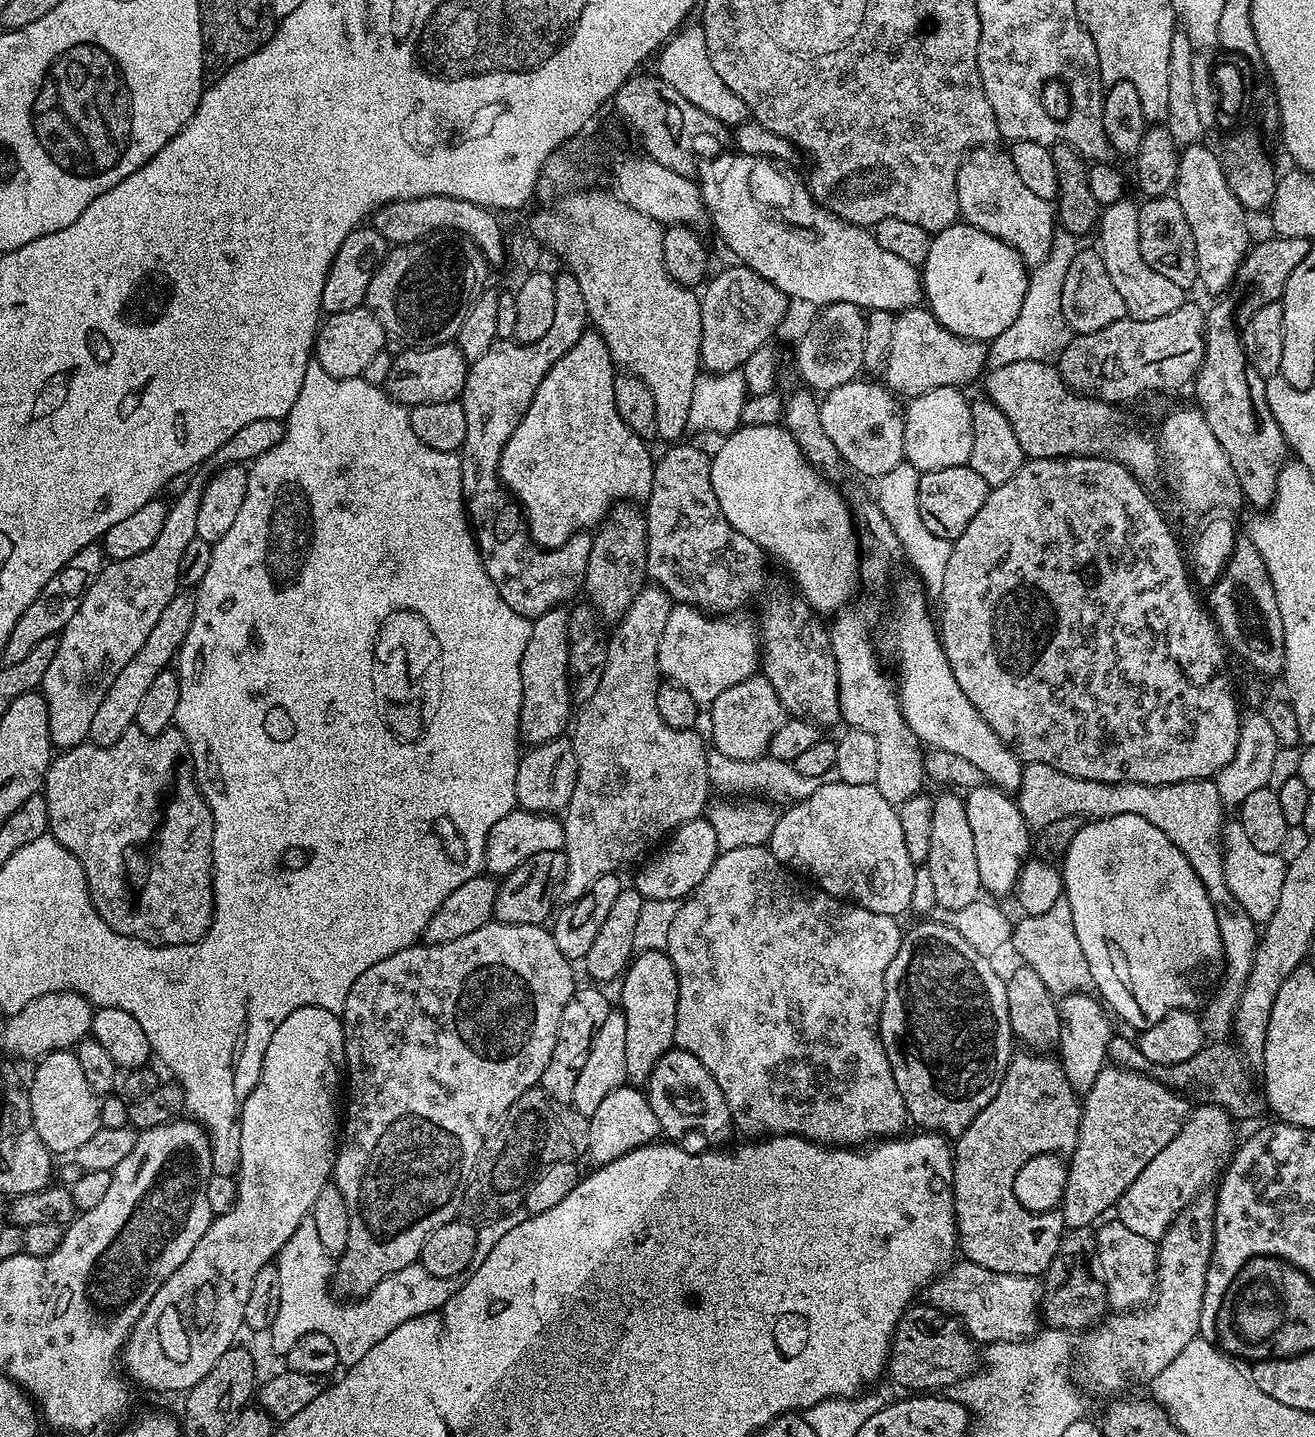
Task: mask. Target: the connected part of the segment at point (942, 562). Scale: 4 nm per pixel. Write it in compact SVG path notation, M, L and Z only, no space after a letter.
M907 462L894 466L894 470L882 474L876 481L876 496L874 502L886 522L894 529L894 534L900 543L903 559L908 559L914 569L915 575L924 586L927 599L932 602L939 601L942 594L942 581L946 574L946 566L950 563L950 550L952 541L938 538L938 534L930 534L922 522L922 514L918 514L918 482L921 472L913 464Z

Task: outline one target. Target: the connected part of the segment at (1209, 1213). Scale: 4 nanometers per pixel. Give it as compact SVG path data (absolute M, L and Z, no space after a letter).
M1205 1190L1187 1204L1177 1214L1174 1222L1166 1230L1166 1234L1158 1242L1156 1250L1156 1291L1150 1306L1139 1310L1129 1310L1119 1314L1105 1315L1091 1330L1083 1333L1084 1345L1080 1348L1080 1361L1075 1361L1074 1368L1080 1371L1078 1384L1081 1389L1089 1388L1092 1392L1112 1392L1119 1384L1127 1380L1144 1380L1150 1382L1178 1354L1182 1354L1185 1346L1200 1336L1200 1319L1202 1318L1202 1294L1206 1290L1206 1274L1208 1263L1212 1257L1214 1246L1214 1222L1216 1221L1216 1197Z

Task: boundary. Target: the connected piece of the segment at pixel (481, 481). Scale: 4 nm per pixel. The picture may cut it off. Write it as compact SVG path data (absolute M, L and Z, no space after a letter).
M567 270L557 271L555 273L556 281L554 282L554 322L550 326L550 331L543 338L538 338L538 342L533 344L518 344L515 342L497 342L490 346L490 350L486 350L486 354L482 354L482 358L471 361L468 366L468 377L466 378L466 386L460 395L460 405L462 410L466 410L466 442L464 447L460 449L458 455L460 465L462 466L462 490L464 491L464 502L468 519L471 523L473 533L476 538L476 546L480 549L480 557L486 566L486 574L490 574L490 582L494 582L494 586L498 586L498 594L502 594L502 602L506 602L506 606L510 610L514 610L516 615L525 618L535 618L546 614L551 608L558 608L567 605L567 600L577 591L578 593L584 586L584 575L586 574L586 562L590 562L590 554L587 549L591 544L591 537L586 534L577 534L569 536L567 540L561 543L558 548L542 548L535 540L532 539L527 527L526 520L519 511L516 512L496 512L496 488L498 489L498 450L506 446L506 442L510 438L510 434L514 434L514 430L518 426L518 422L522 422L522 418L526 414L526 410L530 406L532 396L536 392L536 386L542 382L545 374L554 366L554 362L558 362L558 358L562 358L562 354L566 354L570 350L570 346L574 346L574 342L578 342L578 338L582 338L582 334L589 327L588 311L586 310L586 302L582 299L582 289L578 287L578 278L574 278L574 274Z

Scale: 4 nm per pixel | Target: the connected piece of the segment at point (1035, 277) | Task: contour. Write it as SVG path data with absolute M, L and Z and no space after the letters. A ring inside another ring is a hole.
M1059 231L1052 240L1051 250L1042 263L1036 264L1029 273L1028 291L1023 296L1022 309L1010 326L989 343L988 363L993 369L1013 362L1046 361L1057 359L1074 335L1065 315L1062 314L1062 285L1072 257L1078 250L1077 240L1071 233Z

